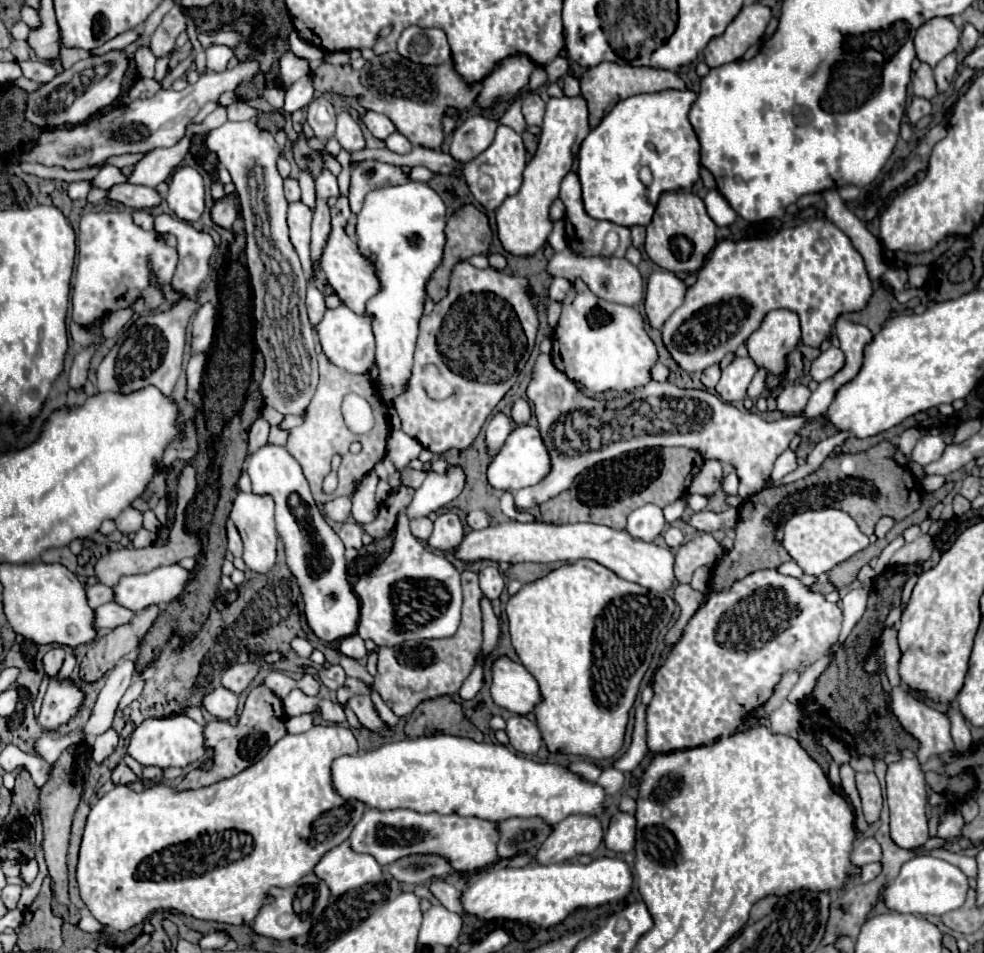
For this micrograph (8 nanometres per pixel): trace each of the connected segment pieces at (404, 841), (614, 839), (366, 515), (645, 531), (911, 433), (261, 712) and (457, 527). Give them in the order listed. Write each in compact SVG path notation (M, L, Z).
M367 808L363 818L353 828L349 842L355 852L371 854L381 866L387 866L409 854L435 854L451 862L453 870L457 872L475 872L477 868L485 868L501 860L497 854L497 842L499 842L497 822L473 816L465 818L459 814L437 814L437 812L421 814L415 810L379 812Z
M617 812L607 828L605 844L613 852L629 852L635 846L635 816L627 812Z
M375 470L365 474L361 484L357 486L353 494L353 518L359 524L367 524L377 516L377 502L375 502L375 488L377 488L379 476Z
M653 504L637 508L635 512L629 514L627 520L627 532L631 534L631 538L641 542L653 542L663 532L665 526L667 522L663 518L663 510Z
M909 428L909 430L905 430L901 436L899 436L899 452L901 454L905 454L905 456L909 456L911 452L913 452L913 446L917 444L917 440L921 438L923 434L921 434L921 430L919 428Z
M265 684L253 688L247 696L245 710L237 724L229 724L225 720L211 720L205 724L205 746L213 750L213 766L205 772L191 772L189 776L179 778L175 788L201 788L239 774L253 762L261 760L269 752L269 748L287 734L285 724L287 714L283 710L281 698L277 698L275 692L269 690Z
M443 512L435 520L435 530L427 542L429 542L429 546L433 546L437 550L447 552L453 546L457 546L457 542L461 542L461 538L463 538L463 524L461 524L459 516L453 512Z

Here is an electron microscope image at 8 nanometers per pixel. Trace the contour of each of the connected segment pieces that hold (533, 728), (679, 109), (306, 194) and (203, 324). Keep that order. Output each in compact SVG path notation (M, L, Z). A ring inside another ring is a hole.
M513 714L507 720L507 728L505 728L511 746L521 752L521 754L535 754L541 746L541 734L539 728L533 720L529 720L527 716L519 716Z
M663 90L657 94L637 94L617 102L617 106L601 120L601 124L587 134L579 150L577 176L583 186L585 212L591 218L609 220L627 228L635 224L647 226L663 192L691 188L699 180L699 140L687 118L695 98L695 92L691 90ZM643 166L647 166L653 174L653 182L649 186L639 180L639 170Z
M305 168L301 174L299 174L299 184L301 184L301 200L313 210L313 202L315 202L315 178L313 174L309 172L309 168Z
M205 304L203 308L199 308L199 312L197 312L195 320L193 320L191 356L207 352L207 348L209 348L209 344L213 340L213 326L215 326L215 306Z

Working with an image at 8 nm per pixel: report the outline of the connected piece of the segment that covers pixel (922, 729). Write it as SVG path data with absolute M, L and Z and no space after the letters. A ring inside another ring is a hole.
M893 688L893 714L901 726L919 740L917 758L923 762L933 754L953 750L947 716L929 708L903 688Z

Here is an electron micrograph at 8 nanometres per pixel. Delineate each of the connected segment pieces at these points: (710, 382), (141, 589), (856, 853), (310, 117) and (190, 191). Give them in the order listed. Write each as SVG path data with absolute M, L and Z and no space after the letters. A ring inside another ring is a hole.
M717 362L717 364L713 364L713 366L709 366L709 368L703 370L701 382L703 382L703 386L707 390L715 390L715 386L719 382L719 376L721 376L721 368L719 368L719 362Z
M179 564L161 566L149 574L123 576L119 584L113 588L113 600L127 610L143 610L145 606L157 604L165 608L171 600L175 600L185 588L191 572L181 568Z
M861 838L857 840L857 844L853 846L851 852L851 864L853 866L865 866L869 862L879 862L881 860L881 846L877 844L875 838Z
M315 98L307 106L307 124L319 140L329 140L335 134L335 110L329 100Z
M179 166L171 180L167 192L169 208L187 222L201 218L205 208L205 186L201 174L191 166Z

